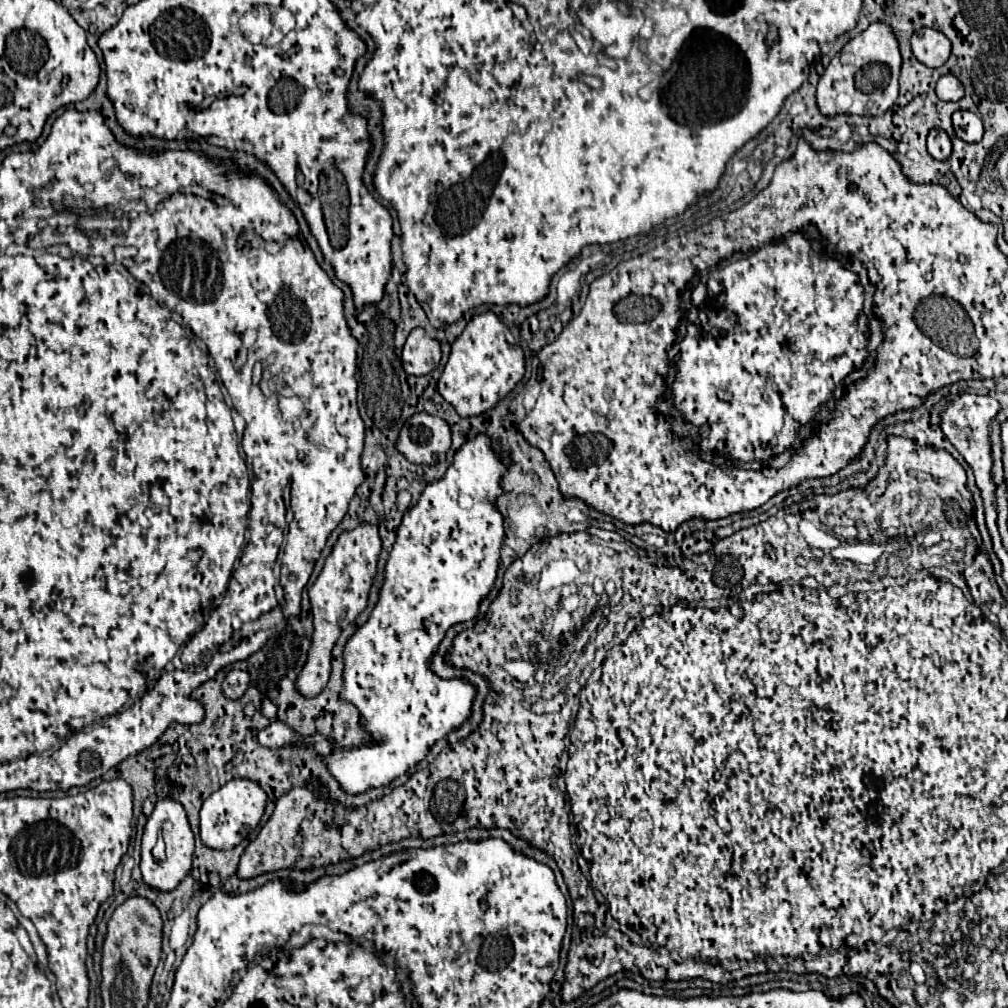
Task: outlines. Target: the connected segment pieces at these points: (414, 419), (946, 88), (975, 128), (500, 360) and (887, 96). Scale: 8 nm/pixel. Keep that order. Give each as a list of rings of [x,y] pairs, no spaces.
[[[415,413],[403,423],[395,447],[411,463],[437,463],[451,447],[449,425],[429,413]]]
[[[943,75],[935,85],[935,93],[943,101],[959,101],[963,97],[963,85],[955,75]]]
[[[955,111],[953,113],[953,129],[959,139],[967,143],[977,143],[983,137],[983,121],[973,111]]]
[[[481,313],[467,323],[465,331],[451,345],[451,355],[438,380],[437,389],[461,417],[471,417],[495,407],[495,403],[501,401],[523,379],[523,373],[523,349],[513,333],[497,315]]]
[[[871,23],[863,33],[853,37],[829,63],[825,73],[819,79],[817,85],[817,107],[825,117],[835,117],[835,115],[883,115],[897,99],[899,95],[899,69],[901,69],[901,53],[895,35],[891,35],[891,29],[887,23]]]

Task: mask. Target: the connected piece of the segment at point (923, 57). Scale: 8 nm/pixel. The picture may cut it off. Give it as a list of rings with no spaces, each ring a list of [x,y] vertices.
[[[919,29],[911,37],[913,55],[927,67],[941,67],[951,55],[951,41],[935,29]]]

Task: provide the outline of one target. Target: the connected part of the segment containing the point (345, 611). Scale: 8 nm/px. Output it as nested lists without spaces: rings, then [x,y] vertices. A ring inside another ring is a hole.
[[[359,523],[355,529],[343,531],[339,535],[331,555],[325,559],[323,571],[319,573],[317,581],[309,587],[309,601],[313,611],[313,639],[311,639],[311,651],[307,655],[307,663],[295,679],[295,689],[303,697],[311,699],[319,695],[321,689],[327,685],[331,673],[331,649],[341,629],[353,623],[355,617],[367,607],[367,595],[375,577],[379,553],[381,553],[381,539],[377,525]]]

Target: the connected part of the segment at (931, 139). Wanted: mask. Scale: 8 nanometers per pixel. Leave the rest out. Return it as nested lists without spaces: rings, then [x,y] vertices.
[[[931,129],[927,135],[927,151],[931,157],[945,161],[951,155],[951,139],[943,129]]]

